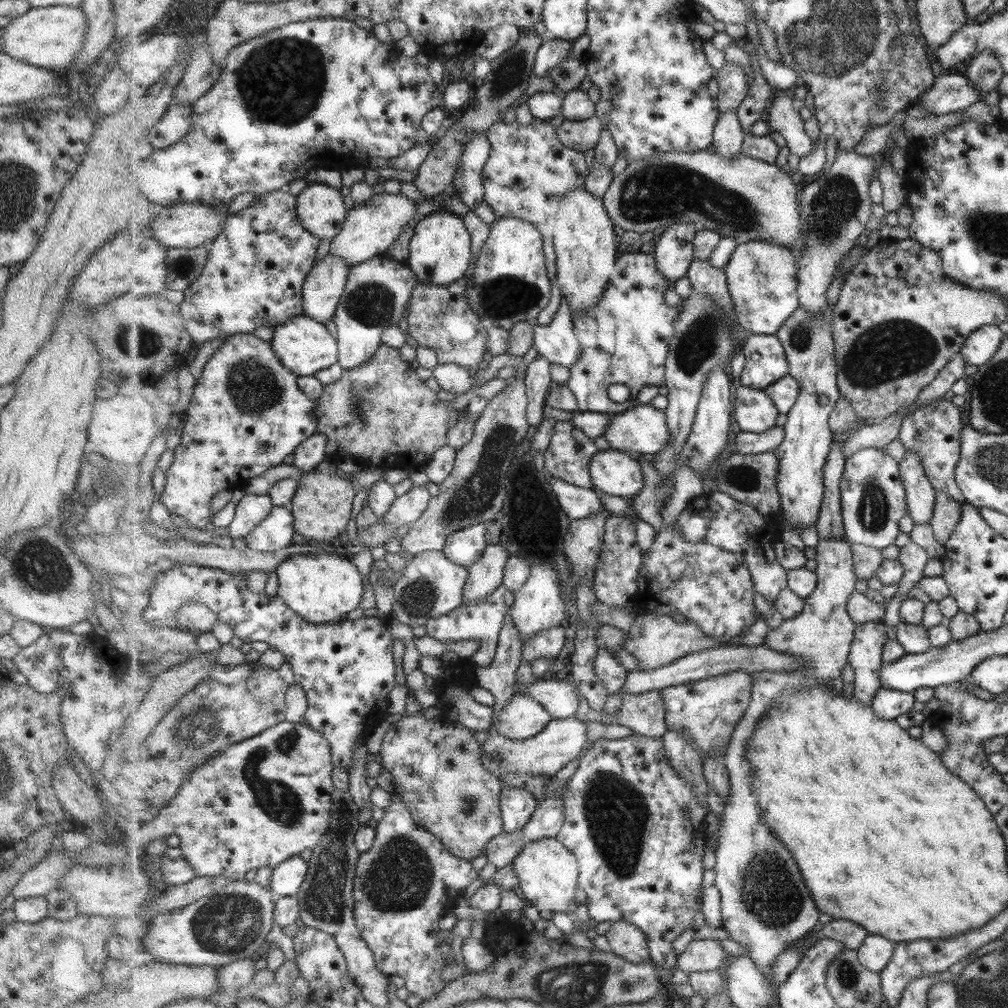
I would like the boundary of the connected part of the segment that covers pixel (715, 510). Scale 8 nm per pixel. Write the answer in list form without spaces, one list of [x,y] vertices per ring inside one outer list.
[[[709,487],[709,492],[694,498],[686,506],[676,522],[687,543],[699,545],[705,542],[744,556],[746,564],[751,568],[756,592],[768,602],[776,602],[781,592],[788,588],[788,570],[778,562],[775,550],[781,537],[776,519],[770,517],[767,520],[750,504],[739,502],[728,494]]]

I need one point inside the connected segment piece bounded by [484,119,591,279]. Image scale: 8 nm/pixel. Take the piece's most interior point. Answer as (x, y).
(530, 170)

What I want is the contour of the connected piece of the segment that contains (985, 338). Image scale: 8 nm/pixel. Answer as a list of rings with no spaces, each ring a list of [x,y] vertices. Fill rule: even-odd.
[[[997,326],[981,327],[968,335],[968,340],[960,348],[960,355],[965,364],[981,366],[993,356],[999,346],[1001,331]]]

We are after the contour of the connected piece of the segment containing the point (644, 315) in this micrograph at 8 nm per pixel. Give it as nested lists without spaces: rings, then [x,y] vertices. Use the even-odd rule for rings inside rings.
[[[641,251],[621,253],[617,257],[616,271],[613,280],[601,298],[586,311],[573,314],[575,334],[581,343],[582,357],[570,368],[571,378],[567,383],[575,393],[579,403],[579,411],[598,412],[601,414],[622,413],[636,407],[642,388],[646,386],[666,386],[668,358],[670,346],[676,336],[675,321],[684,309],[685,300],[669,306],[665,302],[665,292],[671,288],[672,282],[661,272],[656,263],[654,253],[644,254]],[[611,384],[623,384],[631,390],[629,399],[624,403],[613,402],[607,394]]]

